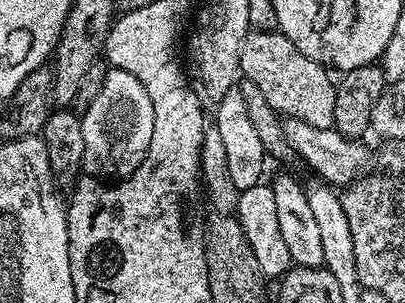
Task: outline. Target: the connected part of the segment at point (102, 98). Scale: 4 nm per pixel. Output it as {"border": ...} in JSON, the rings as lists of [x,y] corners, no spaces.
{"border":[[[106,69],[105,79],[89,100],[89,107],[81,114],[83,148],[85,149],[84,173],[89,176],[117,174],[118,179],[128,178],[143,164],[151,136],[157,130],[157,107],[147,88],[131,72]]]}

